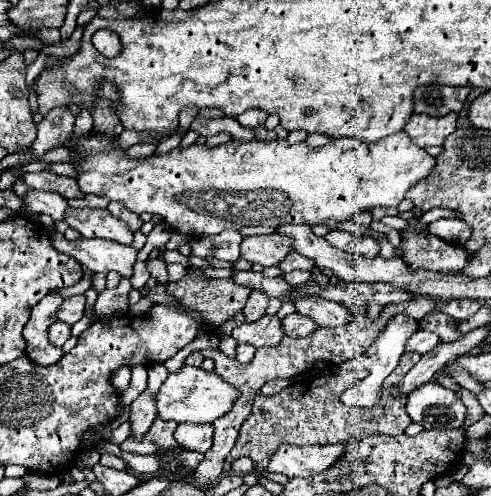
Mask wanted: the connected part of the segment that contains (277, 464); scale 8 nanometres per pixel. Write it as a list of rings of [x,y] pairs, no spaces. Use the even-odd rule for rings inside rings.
[[[283,444],[271,458],[269,472],[277,472],[287,478],[309,478],[329,470],[345,454],[345,450],[347,450],[345,444],[307,446],[307,448]]]

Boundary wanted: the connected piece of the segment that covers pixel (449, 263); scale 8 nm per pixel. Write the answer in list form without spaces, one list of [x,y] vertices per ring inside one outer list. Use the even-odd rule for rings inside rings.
[[[409,218],[409,226],[401,230],[397,256],[413,270],[459,274],[467,266],[467,252],[457,244],[433,236],[419,218]]]

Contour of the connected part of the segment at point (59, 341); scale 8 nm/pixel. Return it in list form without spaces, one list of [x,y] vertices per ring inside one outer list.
[[[55,322],[51,328],[49,328],[49,340],[55,344],[55,346],[63,346],[67,342],[67,338],[71,336],[71,326],[63,324],[63,322]]]

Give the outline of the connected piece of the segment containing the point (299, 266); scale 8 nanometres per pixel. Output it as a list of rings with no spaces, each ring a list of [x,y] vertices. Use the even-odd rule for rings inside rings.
[[[291,252],[291,254],[287,256],[287,260],[283,260],[283,264],[279,264],[279,268],[287,274],[287,272],[293,272],[293,270],[307,270],[307,272],[311,272],[311,270],[315,270],[317,266],[315,266],[313,260],[305,258],[305,256],[297,254],[297,252]]]

